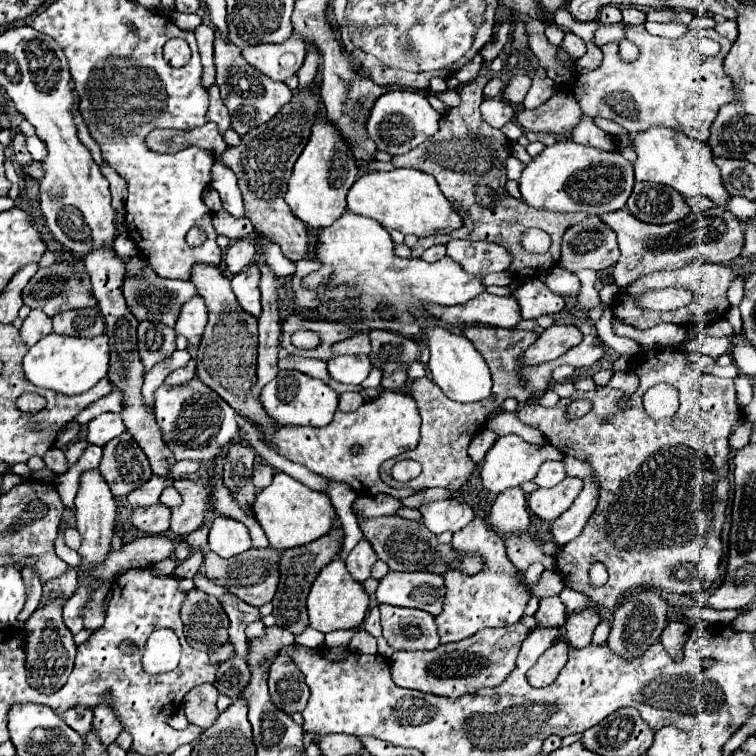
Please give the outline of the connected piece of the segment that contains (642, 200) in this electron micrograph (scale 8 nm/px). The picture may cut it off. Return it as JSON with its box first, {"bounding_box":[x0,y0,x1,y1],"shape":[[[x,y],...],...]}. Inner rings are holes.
{"bounding_box":[626,182,690,224],"shape":[[[636,182],[626,208],[646,224],[678,222],[690,212],[686,200],[674,188],[656,182]]]}

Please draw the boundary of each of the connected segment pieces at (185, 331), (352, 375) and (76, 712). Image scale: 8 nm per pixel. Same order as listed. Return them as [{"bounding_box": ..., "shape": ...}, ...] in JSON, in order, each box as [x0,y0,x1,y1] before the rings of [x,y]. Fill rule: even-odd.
[{"bounding_box":[174,294,207,346],"shape":[[[200,294],[192,296],[192,298],[190,298],[188,302],[184,302],[184,306],[180,308],[180,314],[178,314],[178,320],[176,320],[174,330],[176,330],[178,334],[182,334],[192,346],[198,346],[207,324],[207,312],[204,300],[200,298]]]},{"bounding_box":[328,356,370,384],"shape":[[[332,356],[328,360],[328,374],[342,384],[362,384],[370,368],[368,356]]]},{"bounding_box":[64,706,94,736],"shape":[[[72,706],[64,712],[64,722],[76,730],[80,736],[86,734],[86,730],[92,730],[92,720],[94,720],[94,714],[92,714],[92,708],[88,706]]]}]

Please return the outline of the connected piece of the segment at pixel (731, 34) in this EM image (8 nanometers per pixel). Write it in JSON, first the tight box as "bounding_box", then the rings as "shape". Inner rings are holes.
{"bounding_box":[716,20,738,42],"shape":[[[725,20],[716,24],[716,30],[720,32],[721,36],[728,38],[730,42],[734,42],[738,36],[737,22],[736,20]]]}

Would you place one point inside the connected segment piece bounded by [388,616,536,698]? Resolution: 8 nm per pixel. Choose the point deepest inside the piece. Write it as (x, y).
(484, 660)

